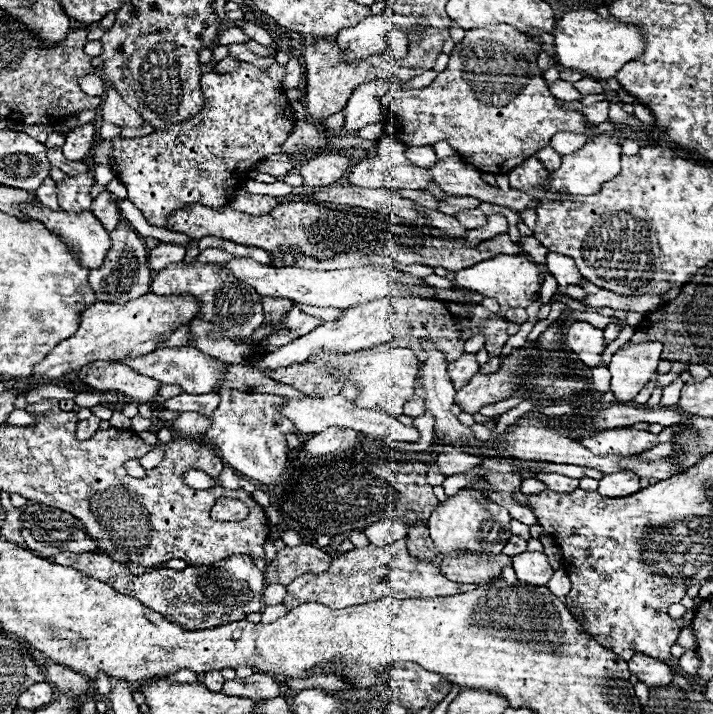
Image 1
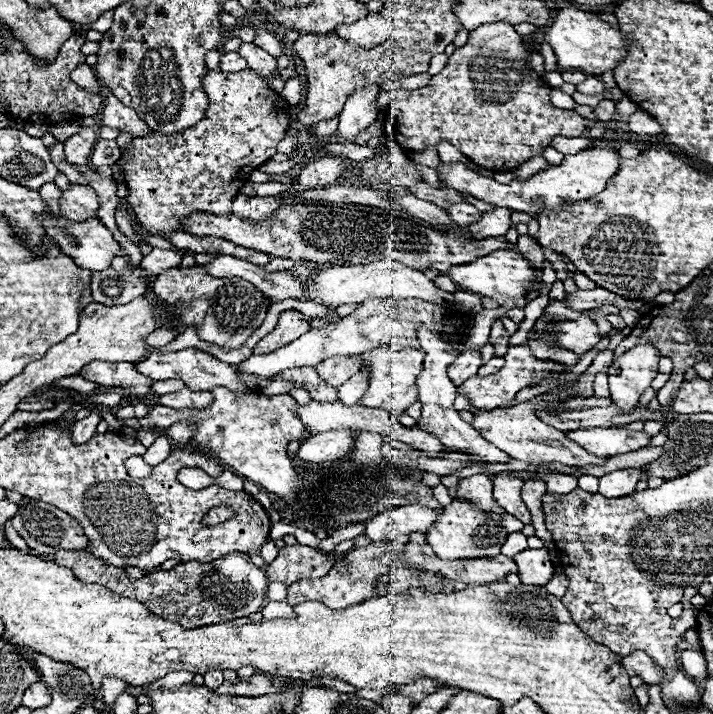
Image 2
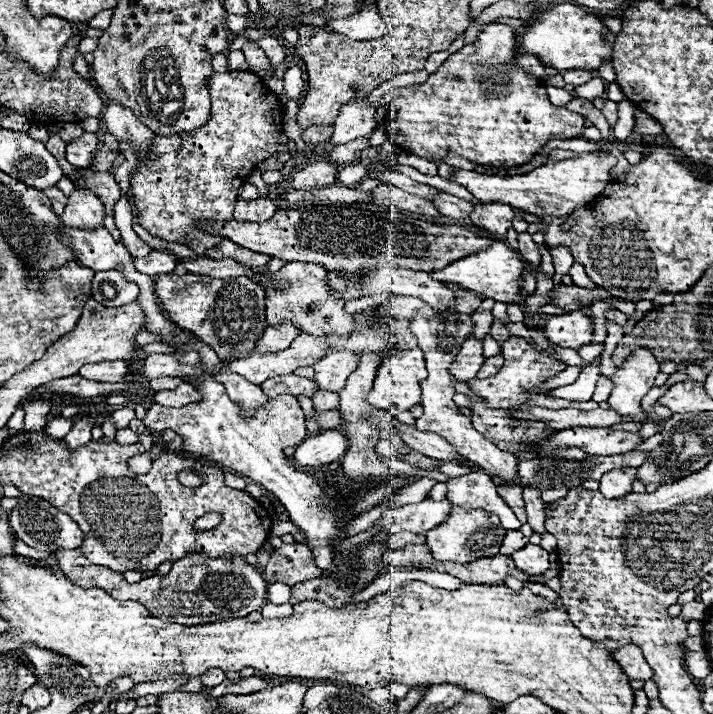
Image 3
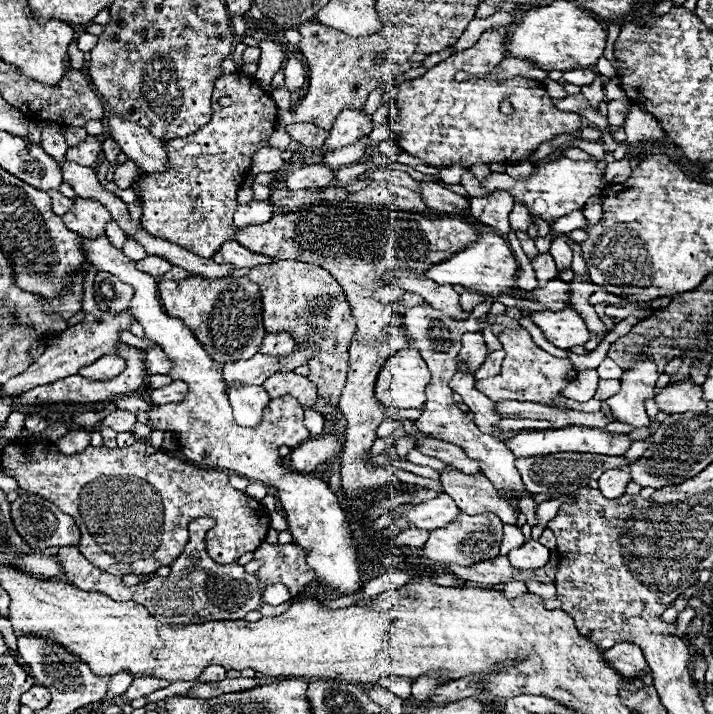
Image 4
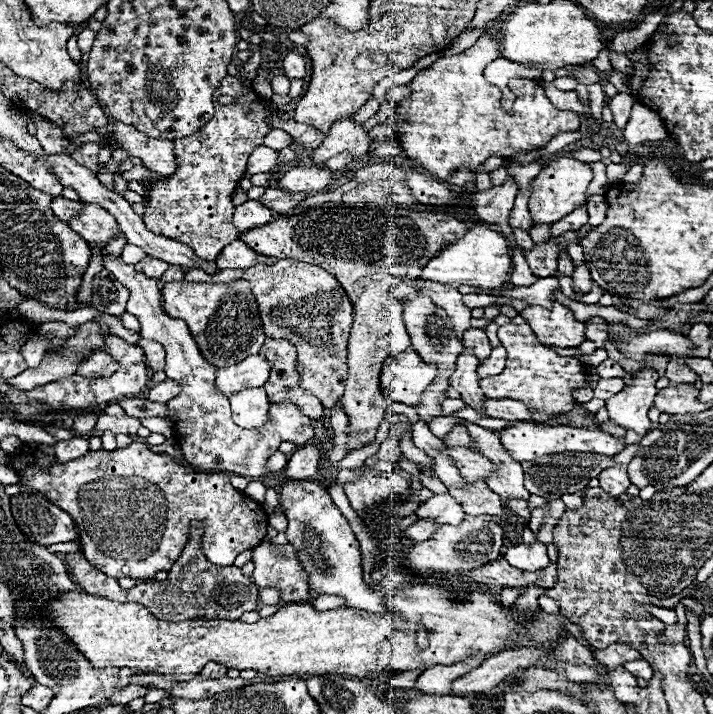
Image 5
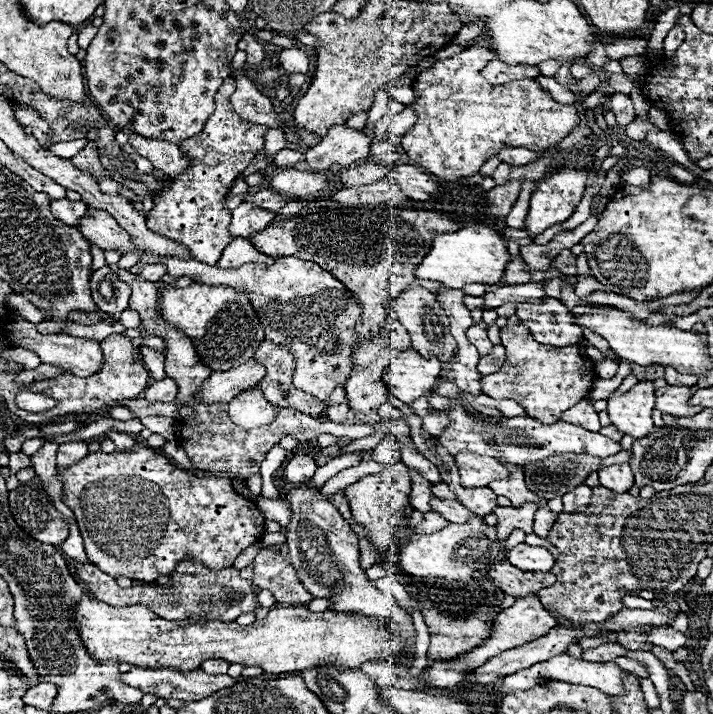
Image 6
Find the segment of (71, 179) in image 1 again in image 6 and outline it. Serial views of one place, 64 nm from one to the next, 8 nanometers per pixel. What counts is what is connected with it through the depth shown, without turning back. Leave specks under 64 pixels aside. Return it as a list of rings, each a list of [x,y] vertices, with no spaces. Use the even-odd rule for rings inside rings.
[[[88,208],[88,212],[76,222],[76,228],[82,232],[82,236],[90,242],[100,246],[102,250],[120,250],[122,254],[128,250],[136,250],[134,244],[130,244],[130,236],[126,230],[118,226],[118,222],[102,210]]]

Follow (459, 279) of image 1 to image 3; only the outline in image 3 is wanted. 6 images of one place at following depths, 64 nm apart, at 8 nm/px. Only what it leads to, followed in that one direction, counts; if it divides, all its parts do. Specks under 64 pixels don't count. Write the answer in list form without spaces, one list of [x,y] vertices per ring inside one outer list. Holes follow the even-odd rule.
[[[494,240],[494,244],[478,254],[472,254],[468,258],[462,258],[458,262],[452,262],[450,266],[442,268],[442,270],[434,270],[430,276],[438,282],[454,282],[460,288],[466,290],[474,290],[478,294],[482,294],[484,298],[494,298],[496,302],[504,302],[504,304],[520,304],[522,302],[522,284],[524,284],[524,276],[526,276],[526,266],[528,262],[520,258],[518,252],[514,252],[512,248],[508,248],[502,240]]]

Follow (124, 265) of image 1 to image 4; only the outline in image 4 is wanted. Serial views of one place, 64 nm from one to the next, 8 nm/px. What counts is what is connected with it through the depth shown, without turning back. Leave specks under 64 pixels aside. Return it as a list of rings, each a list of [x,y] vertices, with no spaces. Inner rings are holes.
[[[98,272],[94,278],[94,296],[96,304],[102,306],[104,312],[122,312],[130,306],[134,298],[134,288],[120,282],[110,272]]]

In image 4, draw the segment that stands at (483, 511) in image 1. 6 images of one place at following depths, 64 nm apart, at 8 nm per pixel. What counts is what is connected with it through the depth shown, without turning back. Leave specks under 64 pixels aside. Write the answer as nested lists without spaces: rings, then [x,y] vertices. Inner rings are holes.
[[[460,512],[458,518],[444,528],[436,528],[430,532],[428,542],[422,546],[422,554],[428,560],[434,560],[438,564],[430,564],[432,568],[440,568],[442,564],[476,564],[478,560],[488,560],[498,556],[502,542],[502,522],[498,516],[484,512],[484,514],[464,514]]]

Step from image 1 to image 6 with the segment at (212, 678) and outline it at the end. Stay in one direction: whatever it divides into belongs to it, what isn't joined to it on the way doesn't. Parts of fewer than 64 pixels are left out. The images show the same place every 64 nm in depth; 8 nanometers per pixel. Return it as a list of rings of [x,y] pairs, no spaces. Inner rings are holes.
[[[206,660],[200,668],[206,672],[206,674],[212,674],[212,676],[220,676],[220,674],[226,674],[226,670],[228,670],[228,662],[224,662],[224,660]]]

